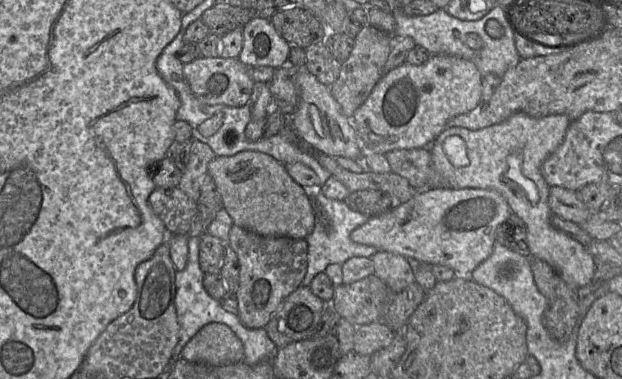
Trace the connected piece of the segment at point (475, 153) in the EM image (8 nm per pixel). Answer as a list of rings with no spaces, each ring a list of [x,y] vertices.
[[[523,112],[512,114],[505,121],[480,130],[450,126],[444,129],[428,147],[435,170],[454,188],[481,188],[499,192],[506,200],[512,213],[519,216],[527,226],[527,238],[532,257],[547,262],[570,286],[580,288],[594,279],[595,259],[588,248],[550,223],[552,216],[548,198],[550,186],[545,181],[541,166],[562,143],[571,118],[565,114],[534,117]]]

